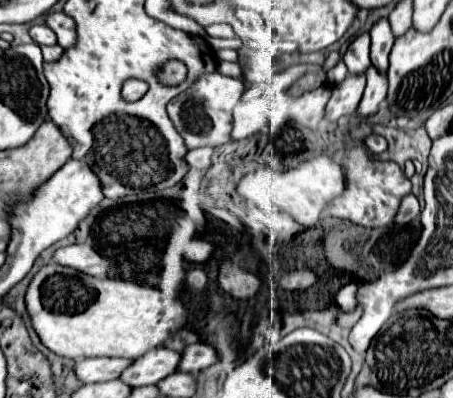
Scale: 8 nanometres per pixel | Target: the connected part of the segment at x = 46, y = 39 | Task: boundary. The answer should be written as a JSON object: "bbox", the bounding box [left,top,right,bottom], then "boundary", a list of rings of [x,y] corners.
{"bbox":[29,26,57,46],"boundary":[[[31,26],[31,30],[29,30],[29,34],[31,34],[31,38],[39,44],[39,46],[53,46],[53,44],[57,44],[57,38],[55,38],[55,32],[49,28],[49,26]]]}

